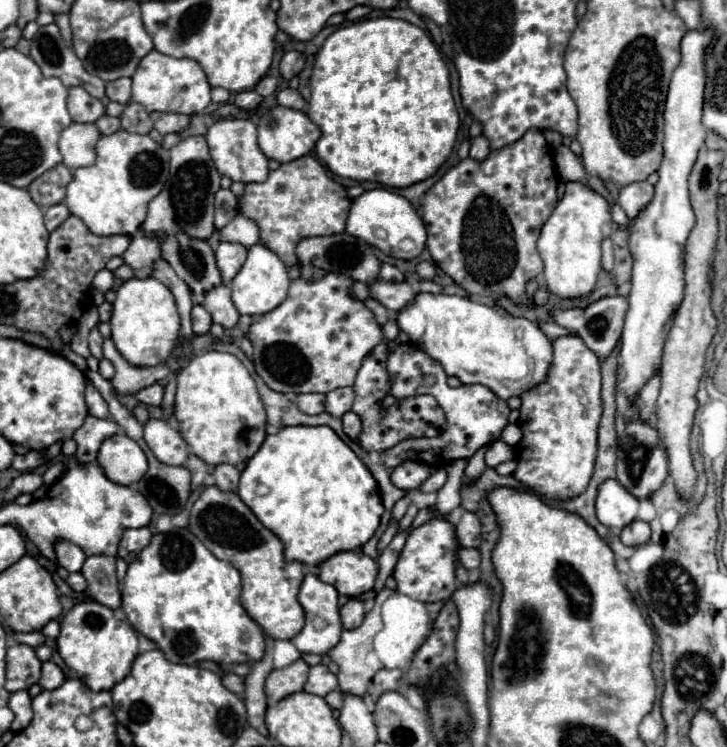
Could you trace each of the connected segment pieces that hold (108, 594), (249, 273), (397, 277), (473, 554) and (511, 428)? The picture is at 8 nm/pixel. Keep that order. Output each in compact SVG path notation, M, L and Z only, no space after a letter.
M91 555L85 559L81 573L87 579L87 593L93 601L117 609L121 605L121 595L117 591L115 577L115 557L111 555Z
M253 245L249 247L247 261L243 263L241 271L233 281L229 281L229 287L233 291L233 303L241 315L265 315L285 301L289 283L291 279L287 275L285 263L265 245Z
M383 263L381 265L379 277L385 279L385 281L403 281L403 273L395 265L389 265L389 263Z
M461 547L459 553L457 553L459 561L467 567L467 569L477 569L479 563L481 563L481 555L479 555L479 549L465 549Z
M507 425L501 433L501 441L505 441L511 447L515 447L519 443L519 439L521 439L521 431L517 425Z

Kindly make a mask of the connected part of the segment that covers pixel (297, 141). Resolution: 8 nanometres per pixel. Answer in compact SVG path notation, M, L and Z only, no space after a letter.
M277 105L263 115L257 123L257 131L259 131L259 149L267 155L267 159L275 159L279 163L289 163L311 153L315 149L317 139L321 137L319 127L303 111L295 111L283 105Z

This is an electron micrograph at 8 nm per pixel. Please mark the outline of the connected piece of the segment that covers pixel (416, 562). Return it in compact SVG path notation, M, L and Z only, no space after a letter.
M433 517L431 521L413 529L393 569L397 591L425 603L447 601L455 591L455 551L453 549L457 549L457 541L455 541L455 527L451 521Z

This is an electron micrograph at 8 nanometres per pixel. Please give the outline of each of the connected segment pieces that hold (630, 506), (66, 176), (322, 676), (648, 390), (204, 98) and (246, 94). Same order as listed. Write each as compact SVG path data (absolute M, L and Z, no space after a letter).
M609 479L599 487L595 507L597 507L597 519L605 527L613 531L621 531L623 527L627 527L637 519L639 501L633 499L633 495L629 495L629 491L621 487L621 483Z
M59 163L57 167L45 171L41 177L37 177L27 187L27 191L31 193L31 197L37 205L51 207L65 199L65 189L71 179L73 179L73 173L63 163Z
M313 665L309 671L309 679L305 683L305 691L325 697L327 693L337 689L337 675L333 675L325 665Z
M655 375L655 377L649 379L649 383L643 387L643 391L641 391L641 413L639 413L639 419L641 419L641 421L649 421L649 417L653 415L659 385L661 385L661 379L659 379L659 375Z
M159 51L147 53L133 75L133 101L143 105L149 113L151 111L165 111L165 113L201 113L211 103L211 85L201 71L199 63L193 59L175 59L163 55Z
M241 91L235 95L235 105L245 111L253 111L261 101L263 101L263 97L257 95L255 91Z

